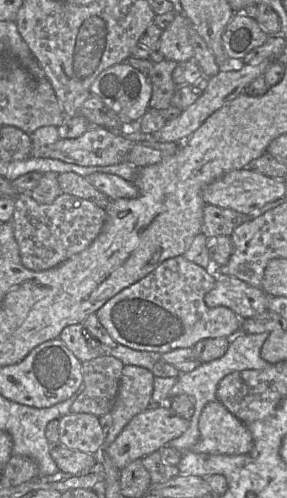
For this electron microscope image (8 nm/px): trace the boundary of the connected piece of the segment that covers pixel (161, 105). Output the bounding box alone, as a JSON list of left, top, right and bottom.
[148,58,177,111]

